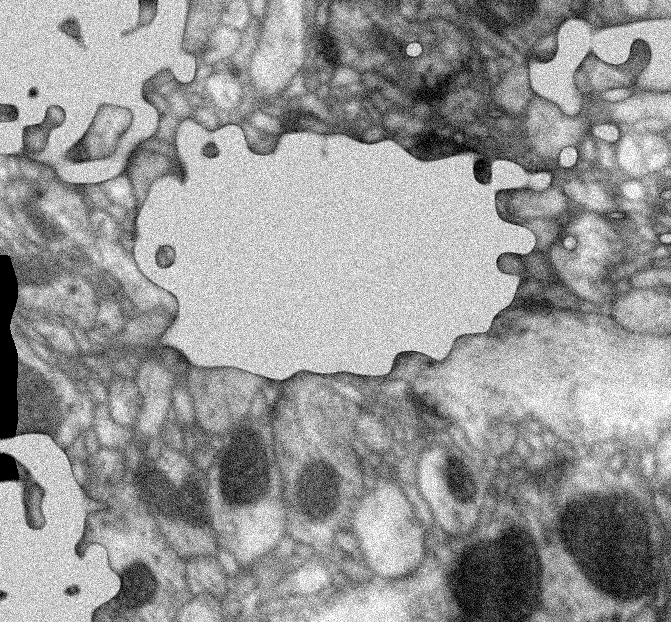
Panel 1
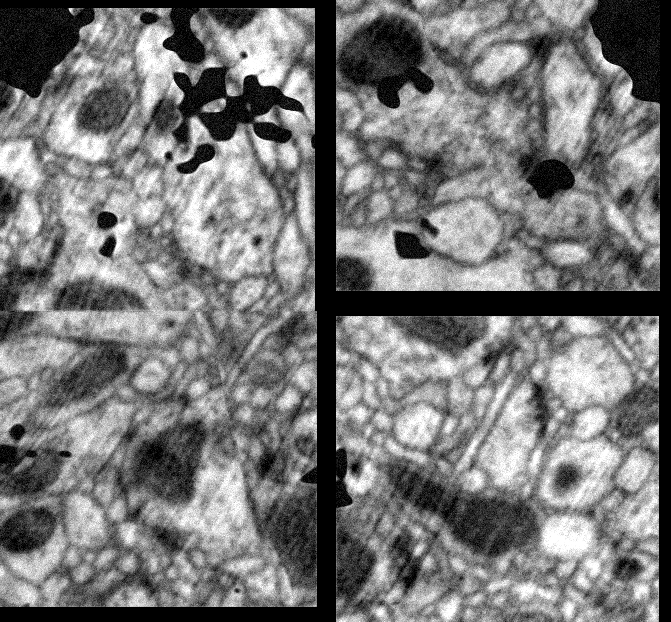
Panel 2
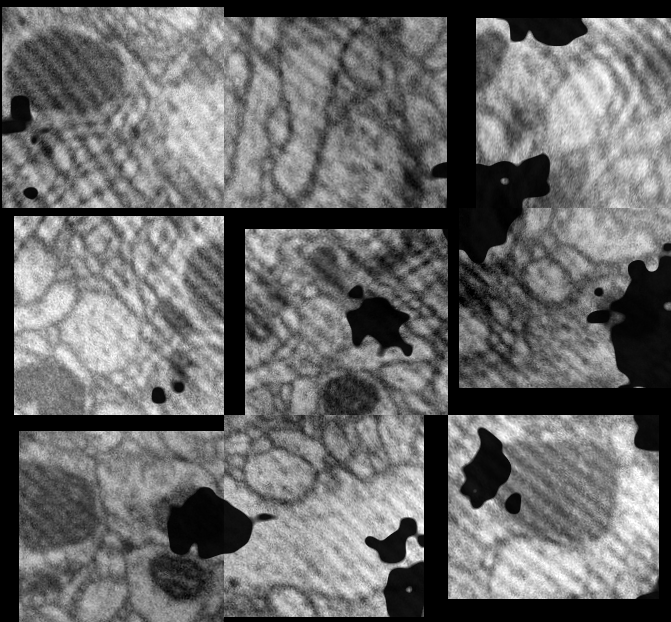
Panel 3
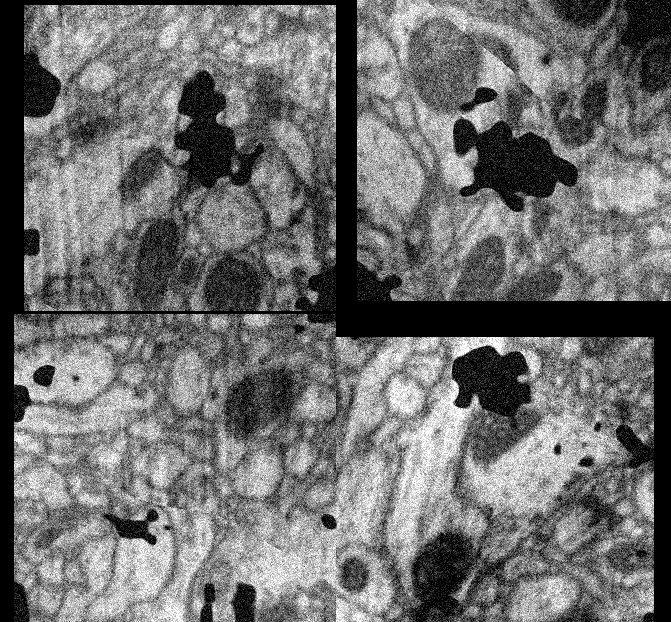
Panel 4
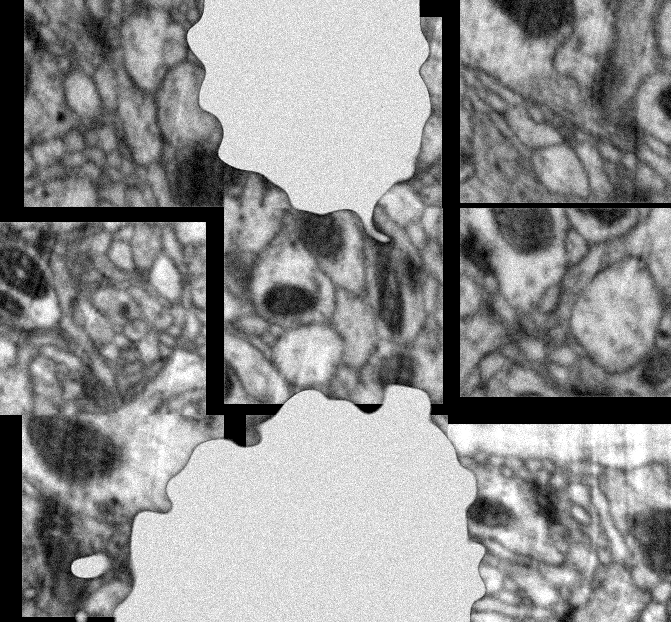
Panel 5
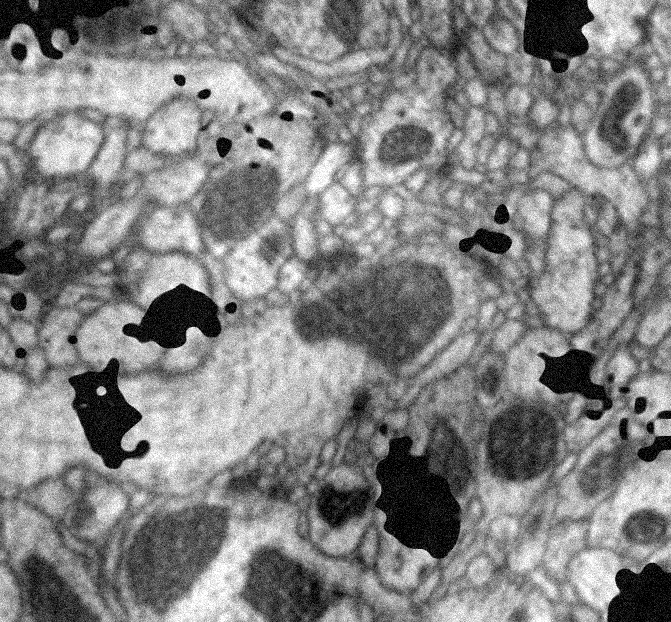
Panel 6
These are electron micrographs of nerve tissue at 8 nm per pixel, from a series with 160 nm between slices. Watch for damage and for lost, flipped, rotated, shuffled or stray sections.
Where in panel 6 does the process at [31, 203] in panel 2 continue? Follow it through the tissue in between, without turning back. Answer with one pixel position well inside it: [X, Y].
[336, 204]

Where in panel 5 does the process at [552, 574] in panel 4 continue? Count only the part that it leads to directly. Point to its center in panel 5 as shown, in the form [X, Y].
[561, 171]

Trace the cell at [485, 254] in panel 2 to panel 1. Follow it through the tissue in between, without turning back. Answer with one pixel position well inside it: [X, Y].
[647, 311]

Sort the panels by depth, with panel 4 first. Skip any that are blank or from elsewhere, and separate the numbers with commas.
4, 5, 6, 1, 3, 2

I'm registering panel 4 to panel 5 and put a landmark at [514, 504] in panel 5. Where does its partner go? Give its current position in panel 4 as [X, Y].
[55, 32]

